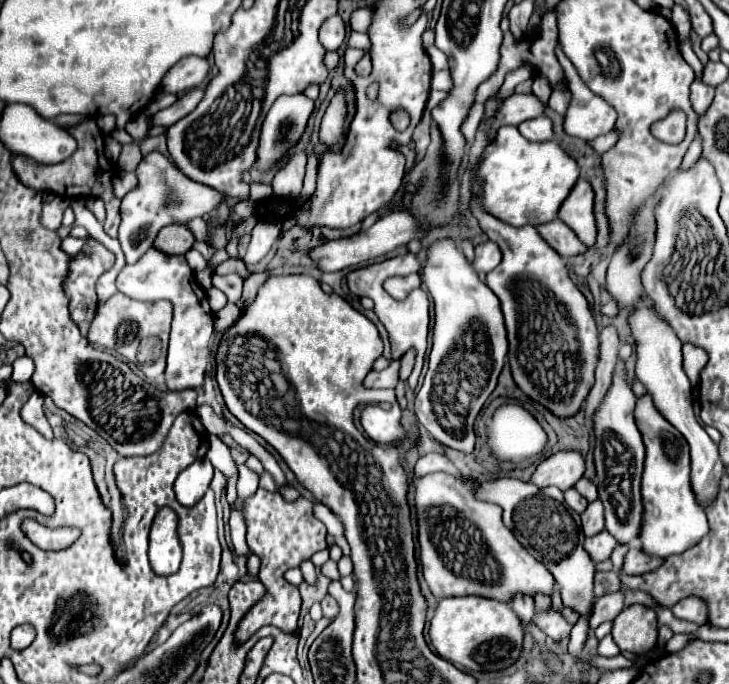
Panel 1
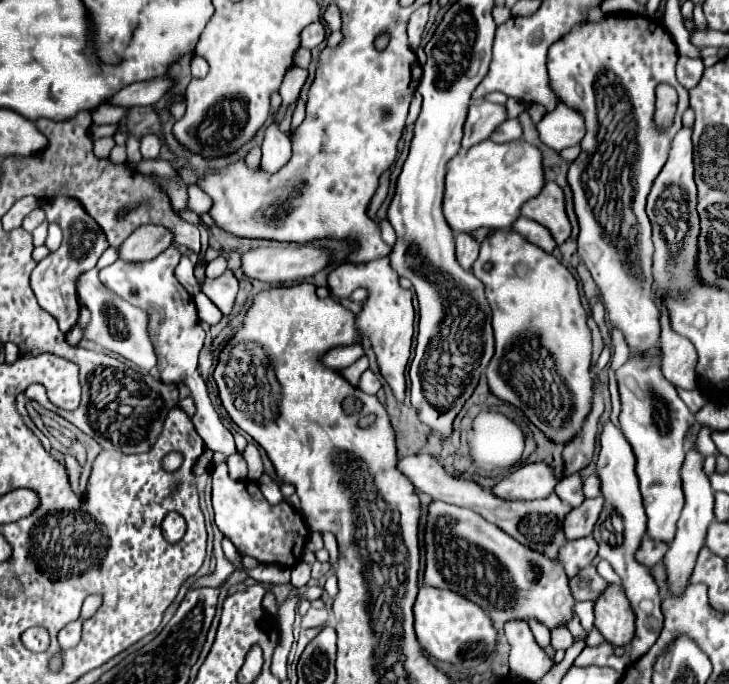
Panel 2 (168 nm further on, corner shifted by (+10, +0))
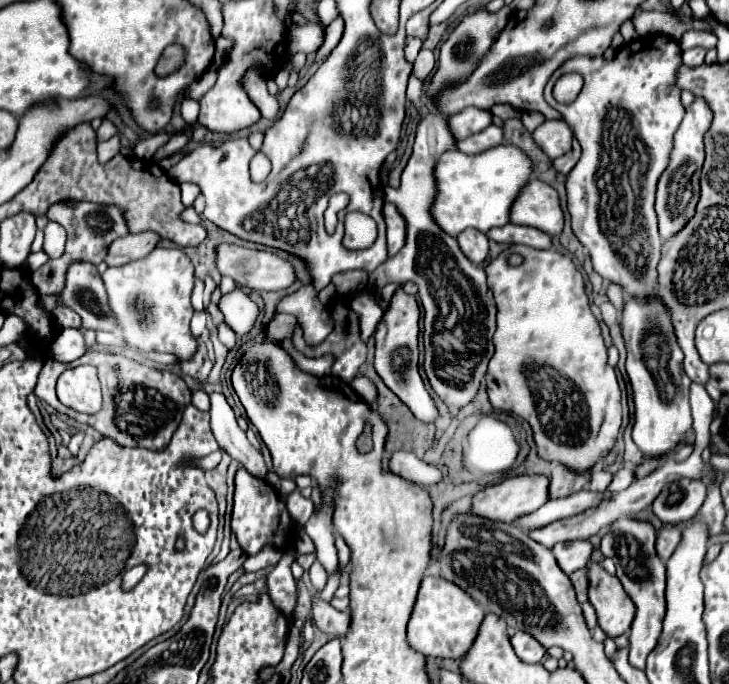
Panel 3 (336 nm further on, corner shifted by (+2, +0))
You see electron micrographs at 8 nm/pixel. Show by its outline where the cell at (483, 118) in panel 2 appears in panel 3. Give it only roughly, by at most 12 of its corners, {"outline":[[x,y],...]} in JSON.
{"outline":[[464,109],[448,117],[456,139],[470,137],[492,123],[484,109]]}

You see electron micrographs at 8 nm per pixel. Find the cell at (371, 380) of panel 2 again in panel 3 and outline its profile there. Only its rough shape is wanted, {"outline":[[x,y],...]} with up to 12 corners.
{"outline":[[366,377],[350,383],[366,403],[372,403],[376,389]]}

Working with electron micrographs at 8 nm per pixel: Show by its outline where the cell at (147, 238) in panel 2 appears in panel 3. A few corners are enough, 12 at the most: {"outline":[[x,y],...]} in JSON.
{"outline":[[128,233],[108,247],[104,261],[120,267],[144,259],[156,233]]}

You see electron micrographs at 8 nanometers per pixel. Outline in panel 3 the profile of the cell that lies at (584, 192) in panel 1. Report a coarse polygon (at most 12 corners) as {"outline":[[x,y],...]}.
{"outline":[[530,179],[510,209],[510,223],[560,235],[556,189]]}

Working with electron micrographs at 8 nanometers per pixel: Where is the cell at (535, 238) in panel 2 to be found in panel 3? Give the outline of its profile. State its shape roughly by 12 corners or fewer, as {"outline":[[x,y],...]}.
{"outline":[[506,223],[490,229],[486,237],[506,245],[518,243],[534,249],[550,249],[544,231]]}

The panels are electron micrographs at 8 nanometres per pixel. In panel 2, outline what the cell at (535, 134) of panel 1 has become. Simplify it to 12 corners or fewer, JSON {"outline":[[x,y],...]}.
{"outline":[[508,119],[492,133],[496,143],[522,137],[520,121]]}

